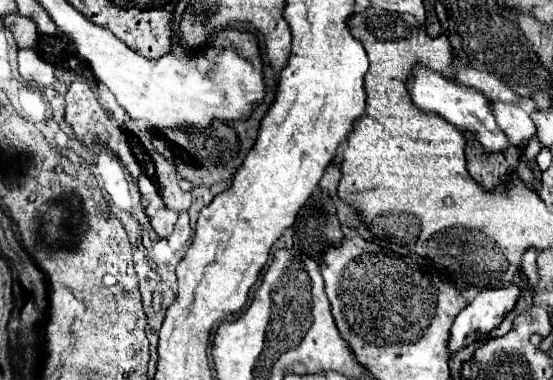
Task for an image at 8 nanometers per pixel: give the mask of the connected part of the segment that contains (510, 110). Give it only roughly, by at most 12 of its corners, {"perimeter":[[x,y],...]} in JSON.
{"perimeter":[[491,101],[499,129],[513,145],[535,135],[531,115],[519,103]]}

